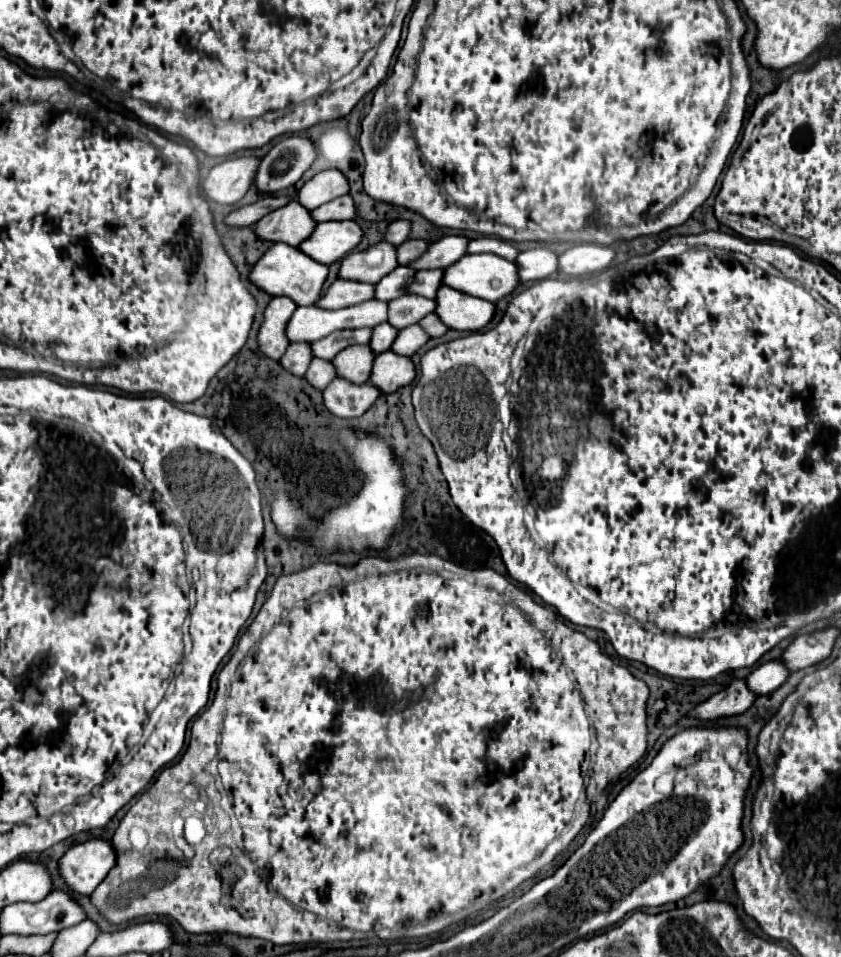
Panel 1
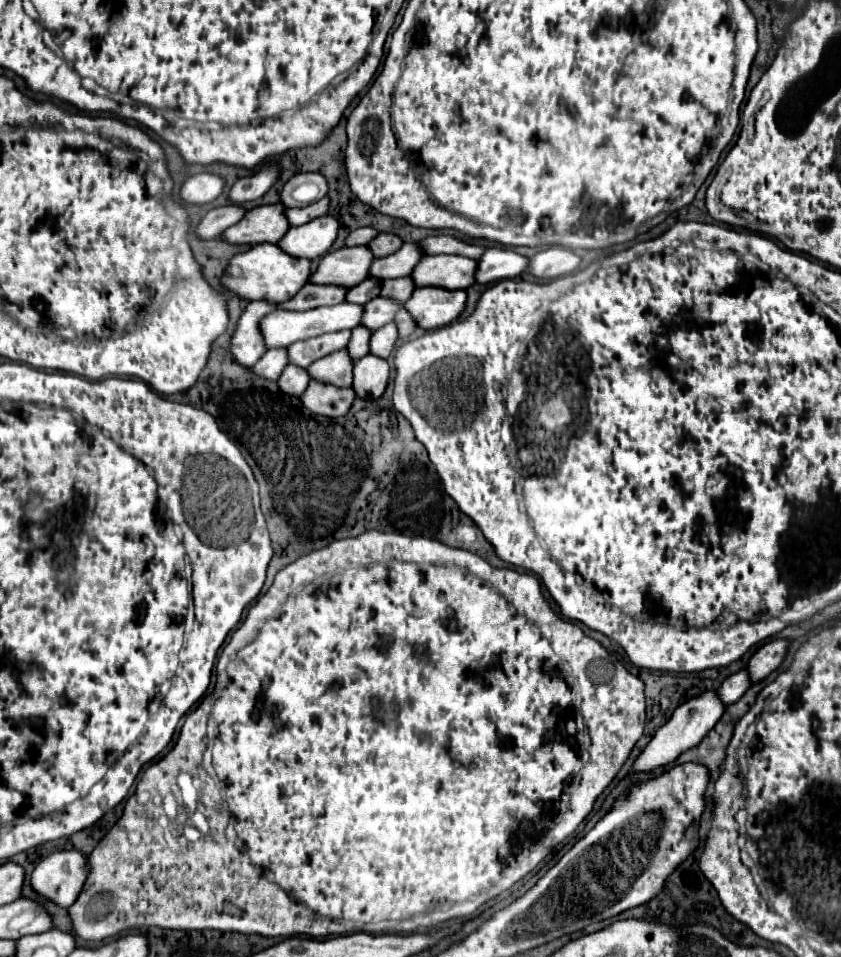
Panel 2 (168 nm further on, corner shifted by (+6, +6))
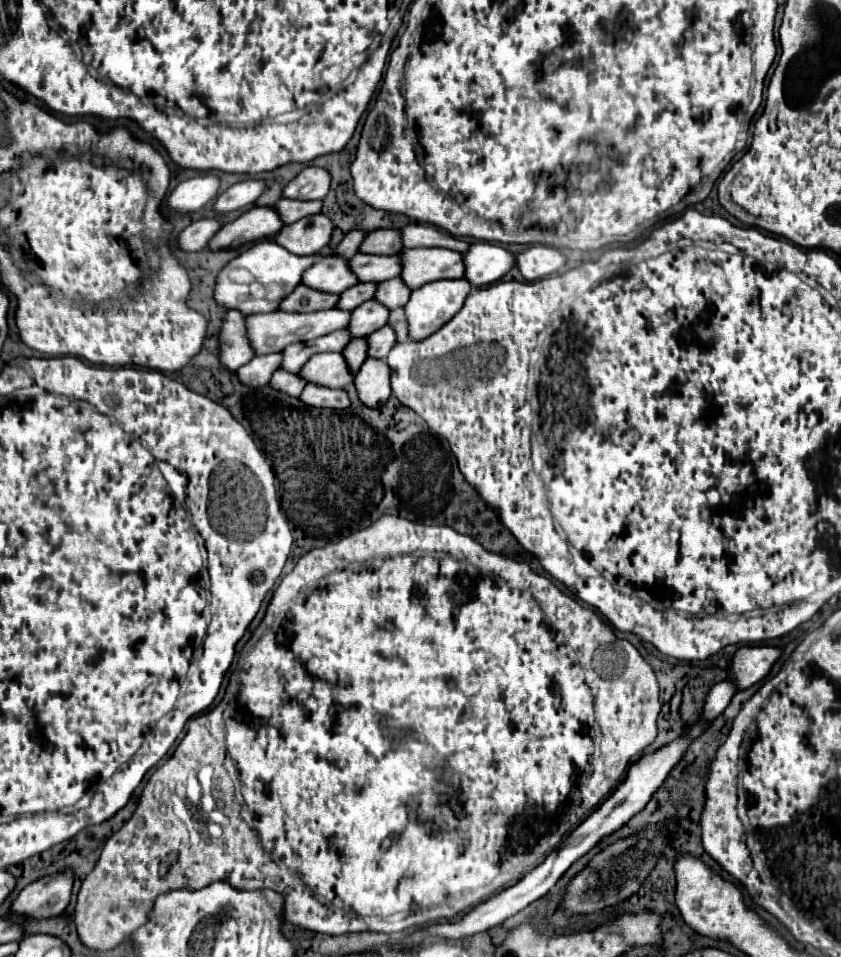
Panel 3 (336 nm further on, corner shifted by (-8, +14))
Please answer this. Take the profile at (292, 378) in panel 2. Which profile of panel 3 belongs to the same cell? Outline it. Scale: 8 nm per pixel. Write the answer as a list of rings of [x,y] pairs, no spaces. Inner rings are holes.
[[[276,370],[268,382],[270,388],[288,394],[292,398],[298,398],[298,394],[302,394],[306,382],[302,382],[302,378],[298,378],[298,374],[290,374],[286,370]]]

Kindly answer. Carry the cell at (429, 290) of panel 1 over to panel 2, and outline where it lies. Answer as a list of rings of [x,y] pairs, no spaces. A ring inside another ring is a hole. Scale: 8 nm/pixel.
[[[402,276],[402,278],[384,280],[384,290],[380,292],[380,296],[390,296],[400,302],[406,302],[414,290],[416,290],[416,284],[414,284],[412,276]]]

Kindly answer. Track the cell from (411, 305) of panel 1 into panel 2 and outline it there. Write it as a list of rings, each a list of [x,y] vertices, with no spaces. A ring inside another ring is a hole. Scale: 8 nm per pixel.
[[[374,298],[372,302],[368,302],[364,312],[364,322],[362,326],[370,328],[370,330],[378,330],[382,326],[386,326],[388,322],[394,322],[396,312],[402,308],[402,302],[396,302],[394,298]]]

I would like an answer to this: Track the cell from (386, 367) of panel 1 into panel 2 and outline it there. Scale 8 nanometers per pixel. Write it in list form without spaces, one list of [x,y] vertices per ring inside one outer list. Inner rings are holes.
[[[368,354],[354,364],[354,384],[358,398],[380,398],[390,378],[390,366],[384,358]]]

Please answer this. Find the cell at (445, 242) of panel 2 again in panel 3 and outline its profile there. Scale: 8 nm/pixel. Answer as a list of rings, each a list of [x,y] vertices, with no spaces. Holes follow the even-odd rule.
[[[408,224],[400,230],[402,234],[402,244],[404,248],[419,248],[419,247],[441,247],[448,250],[456,250],[456,252],[464,252],[468,250],[468,242],[450,236],[434,226],[428,224]]]

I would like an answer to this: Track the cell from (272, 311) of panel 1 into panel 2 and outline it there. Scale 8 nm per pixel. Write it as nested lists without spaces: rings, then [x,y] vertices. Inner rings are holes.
[[[256,300],[250,302],[244,310],[244,314],[240,316],[238,328],[232,336],[232,354],[236,358],[236,362],[240,362],[242,366],[254,366],[262,354],[266,352],[266,344],[264,344],[264,336],[260,332],[260,320],[274,312],[278,308],[278,304],[268,302],[268,300]]]

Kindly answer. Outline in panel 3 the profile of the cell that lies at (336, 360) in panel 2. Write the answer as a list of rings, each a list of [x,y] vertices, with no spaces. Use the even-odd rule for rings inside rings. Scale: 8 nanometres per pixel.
[[[316,354],[300,368],[298,376],[308,384],[324,388],[344,388],[354,380],[346,362],[342,360],[342,354]]]

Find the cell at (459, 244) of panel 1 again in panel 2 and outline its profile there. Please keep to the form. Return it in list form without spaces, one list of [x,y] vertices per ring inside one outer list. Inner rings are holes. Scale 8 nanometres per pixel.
[[[416,242],[404,244],[396,254],[390,254],[386,258],[378,258],[372,264],[370,276],[374,278],[400,278],[400,276],[408,276],[412,274],[412,270],[416,268],[416,264],[422,260],[424,252],[422,246]]]

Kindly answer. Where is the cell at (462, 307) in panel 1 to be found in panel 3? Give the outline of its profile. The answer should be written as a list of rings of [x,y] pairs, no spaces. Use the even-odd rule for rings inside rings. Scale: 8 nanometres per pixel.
[[[460,278],[460,280],[436,280],[436,282],[430,282],[428,286],[412,290],[410,300],[404,306],[410,340],[416,340],[416,342],[424,340],[430,334],[434,334],[436,330],[440,330],[450,318],[454,318],[456,312],[462,308],[470,288],[472,286],[464,278]]]

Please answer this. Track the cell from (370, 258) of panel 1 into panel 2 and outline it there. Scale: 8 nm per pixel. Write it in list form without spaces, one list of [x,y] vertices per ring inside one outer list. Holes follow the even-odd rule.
[[[344,246],[336,252],[328,252],[320,260],[320,266],[310,276],[310,282],[340,284],[352,288],[370,274],[374,260],[376,258],[370,246]]]

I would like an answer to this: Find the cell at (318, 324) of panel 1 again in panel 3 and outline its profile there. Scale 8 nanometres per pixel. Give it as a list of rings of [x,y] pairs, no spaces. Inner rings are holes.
[[[338,308],[320,310],[320,312],[314,312],[314,314],[286,314],[282,310],[274,310],[274,312],[268,312],[268,314],[246,316],[246,336],[248,336],[248,342],[254,350],[254,354],[262,356],[262,354],[272,354],[272,352],[282,352],[288,344],[308,342],[308,340],[326,336],[334,330],[346,328],[348,320],[350,320],[350,312],[344,312],[344,310],[338,310]]]

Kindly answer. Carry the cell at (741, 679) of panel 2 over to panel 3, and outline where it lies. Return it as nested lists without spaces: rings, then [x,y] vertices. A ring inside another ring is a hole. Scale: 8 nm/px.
[[[724,680],[724,682],[718,682],[710,688],[710,692],[706,694],[706,700],[704,700],[704,706],[702,706],[702,712],[700,712],[700,718],[704,718],[706,722],[712,722],[716,716],[722,714],[722,710],[728,706],[730,698],[734,696],[736,688],[732,682]]]

